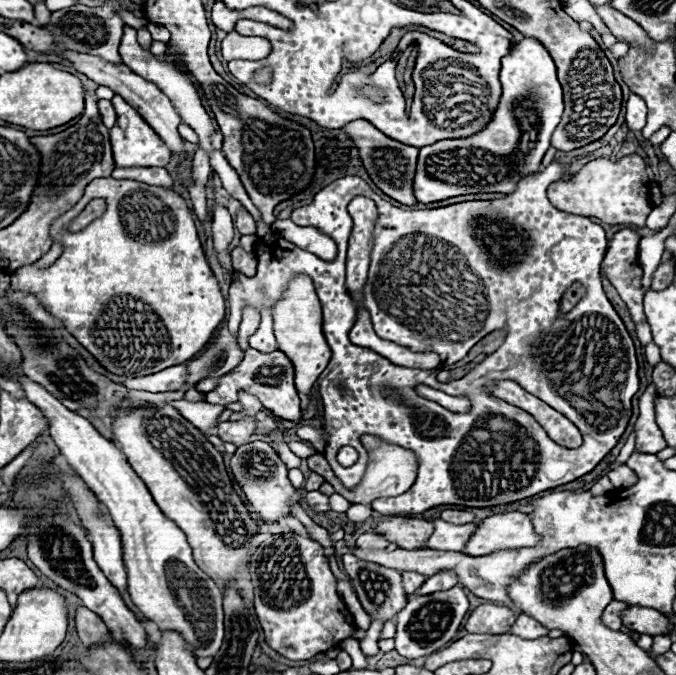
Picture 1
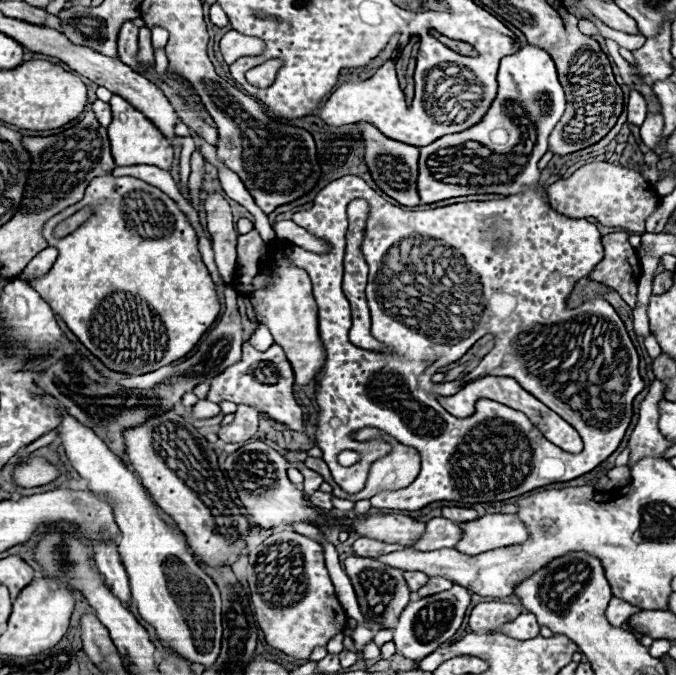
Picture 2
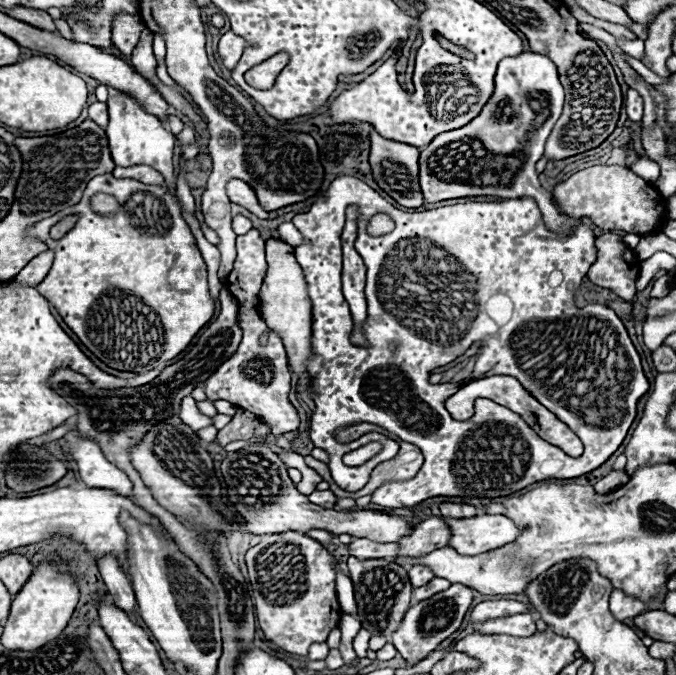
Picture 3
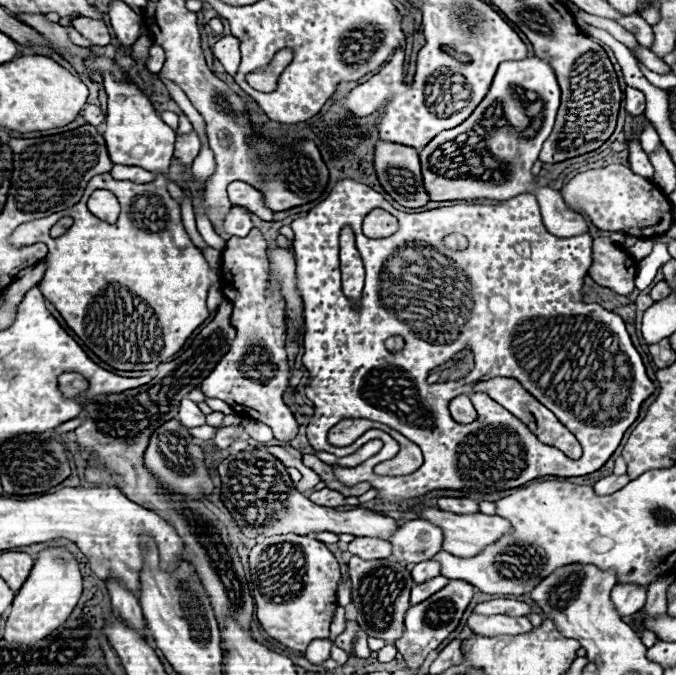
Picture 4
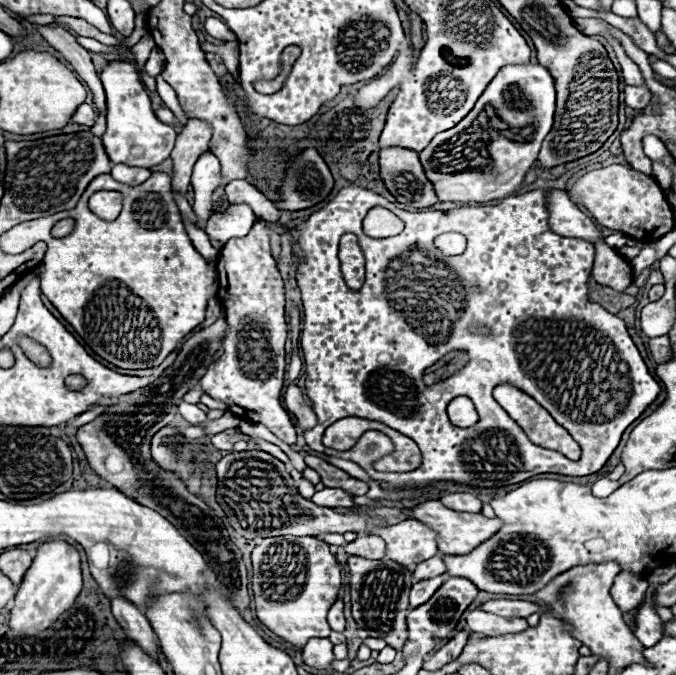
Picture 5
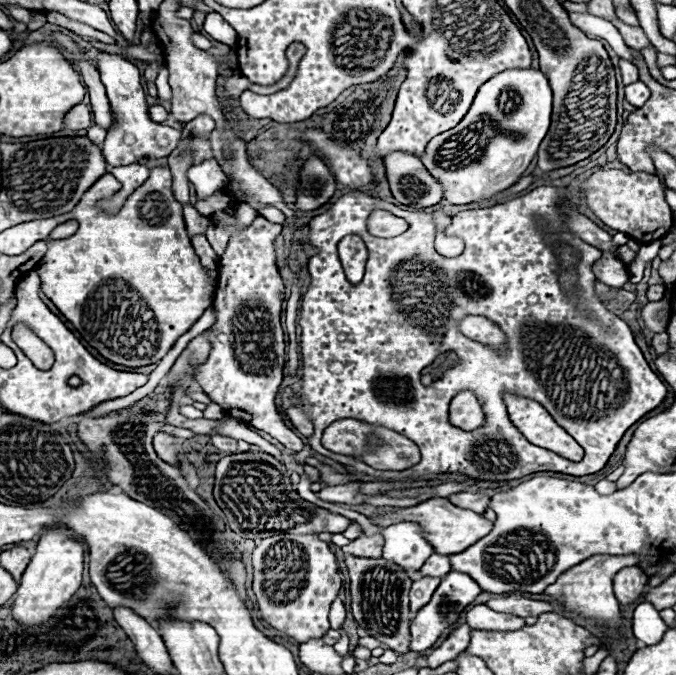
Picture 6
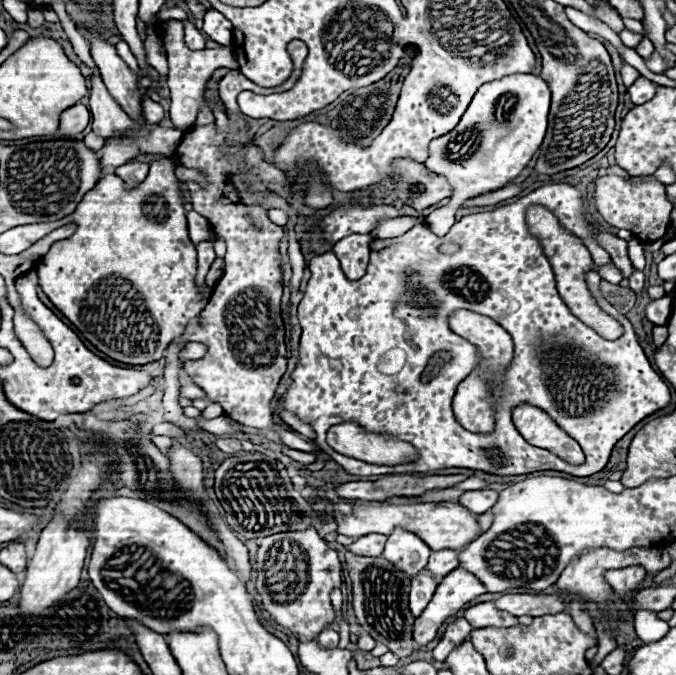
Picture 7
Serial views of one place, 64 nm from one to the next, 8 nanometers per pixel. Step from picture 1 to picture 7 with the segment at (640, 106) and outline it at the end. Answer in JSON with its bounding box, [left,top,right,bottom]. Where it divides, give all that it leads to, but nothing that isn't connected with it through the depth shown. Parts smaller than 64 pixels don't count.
[628,76,656,104]

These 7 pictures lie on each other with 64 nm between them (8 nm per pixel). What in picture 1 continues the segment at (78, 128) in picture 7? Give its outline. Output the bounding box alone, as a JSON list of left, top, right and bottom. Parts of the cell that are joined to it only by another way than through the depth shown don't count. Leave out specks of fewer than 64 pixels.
[98,100,116,128]

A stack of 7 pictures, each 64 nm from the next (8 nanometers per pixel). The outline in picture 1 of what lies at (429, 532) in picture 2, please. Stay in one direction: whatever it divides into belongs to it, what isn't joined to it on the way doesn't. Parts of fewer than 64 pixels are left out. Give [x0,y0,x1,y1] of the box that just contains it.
[428,520,478,552]

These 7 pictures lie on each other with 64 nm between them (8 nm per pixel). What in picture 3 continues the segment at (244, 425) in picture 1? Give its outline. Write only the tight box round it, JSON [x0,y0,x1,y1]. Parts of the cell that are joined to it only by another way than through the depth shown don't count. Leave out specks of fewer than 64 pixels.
[218,408,260,444]

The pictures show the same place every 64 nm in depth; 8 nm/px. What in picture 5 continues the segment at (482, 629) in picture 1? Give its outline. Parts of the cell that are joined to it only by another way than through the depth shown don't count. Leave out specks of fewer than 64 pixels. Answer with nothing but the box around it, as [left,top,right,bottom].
[482,600,542,618]

